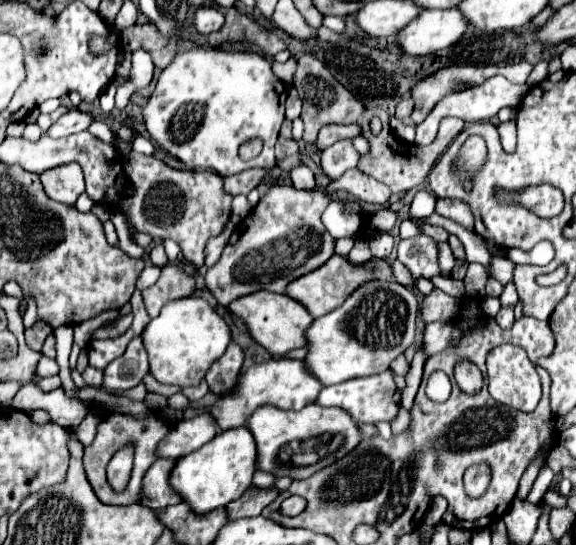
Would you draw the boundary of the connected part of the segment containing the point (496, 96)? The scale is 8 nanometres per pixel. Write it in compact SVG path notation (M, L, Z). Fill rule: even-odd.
M494 76L494 78L490 78L488 82L484 82L484 84L476 86L476 88L470 88L470 90L460 92L460 94L450 94L448 98L440 100L436 104L436 108L428 114L428 118L422 124L416 126L416 144L430 144L434 140L434 136L436 136L436 128L438 128L440 120L446 118L446 116L456 116L456 118L462 118L464 122L488 120L488 118L496 116L506 106L516 108L522 102L522 98L524 98L526 92L528 92L528 86L526 84L516 86L516 84L506 82L506 78L502 78L502 76Z

